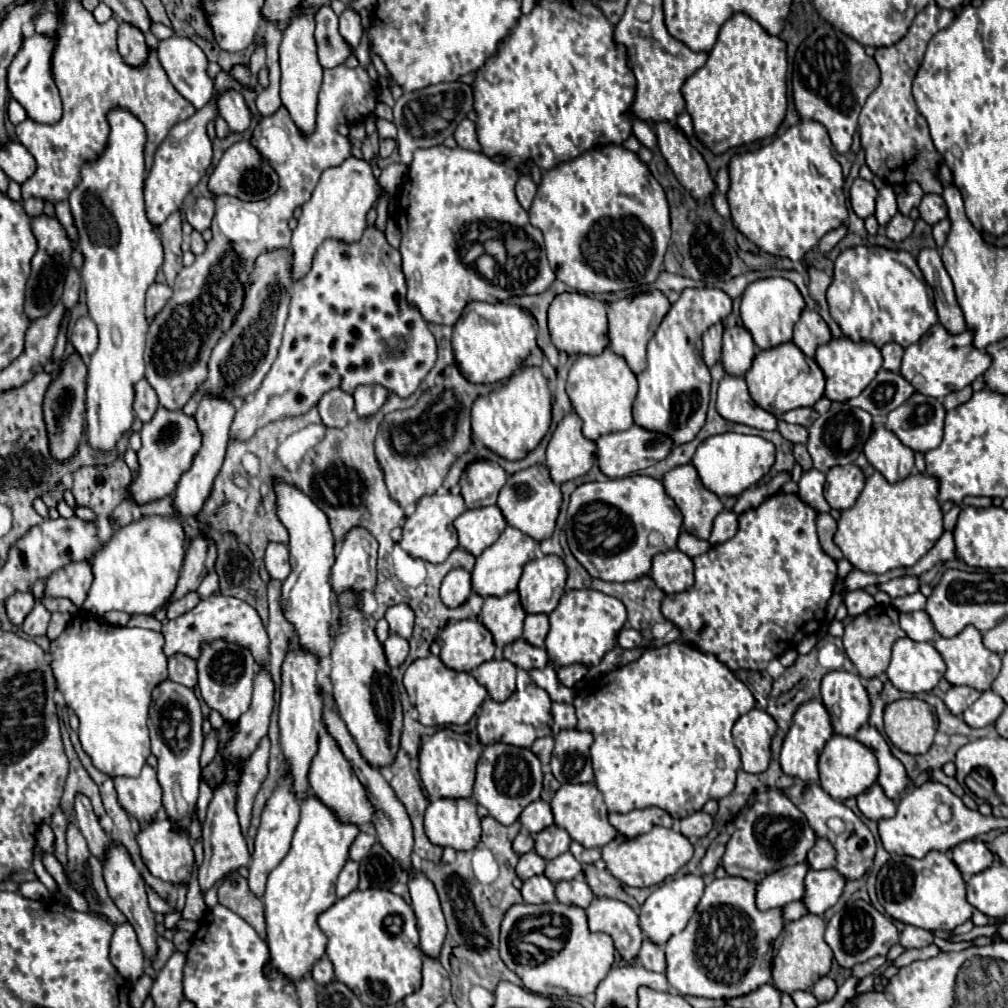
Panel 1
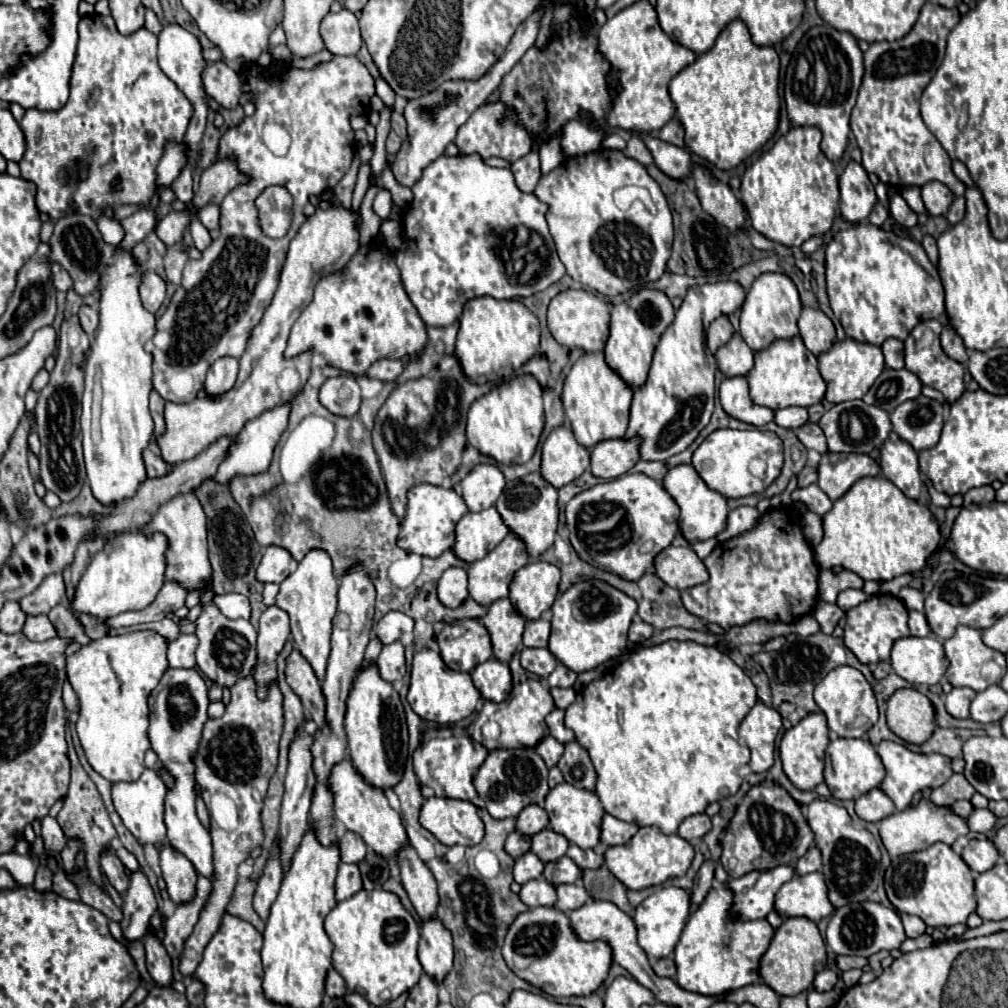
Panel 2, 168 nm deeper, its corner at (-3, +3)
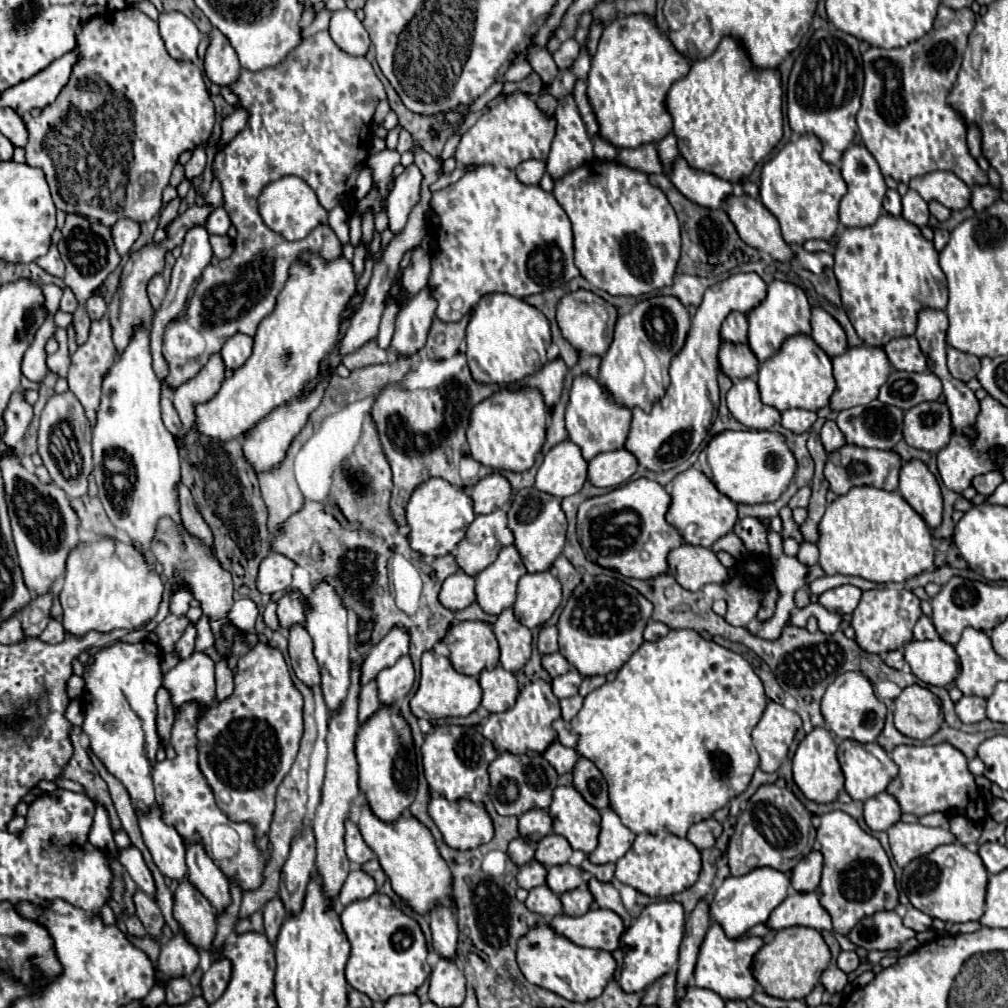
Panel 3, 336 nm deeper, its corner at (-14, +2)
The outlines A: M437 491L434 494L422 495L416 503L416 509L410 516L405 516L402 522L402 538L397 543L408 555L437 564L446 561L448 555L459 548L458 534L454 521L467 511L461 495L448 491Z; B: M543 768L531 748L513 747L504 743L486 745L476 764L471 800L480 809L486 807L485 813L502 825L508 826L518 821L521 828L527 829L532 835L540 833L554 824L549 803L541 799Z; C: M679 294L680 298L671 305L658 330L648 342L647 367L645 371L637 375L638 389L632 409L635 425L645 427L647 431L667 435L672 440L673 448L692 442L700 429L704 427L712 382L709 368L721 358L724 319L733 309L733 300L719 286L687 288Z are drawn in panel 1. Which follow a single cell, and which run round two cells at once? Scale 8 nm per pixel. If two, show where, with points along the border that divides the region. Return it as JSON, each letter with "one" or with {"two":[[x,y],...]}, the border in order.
{"A":"one","B":{"two":[[540,798],[532,801],[519,814],[517,820]]},"C":{"two":[[723,322],[720,321],[712,324],[701,335],[701,356],[703,362],[709,367]]}}

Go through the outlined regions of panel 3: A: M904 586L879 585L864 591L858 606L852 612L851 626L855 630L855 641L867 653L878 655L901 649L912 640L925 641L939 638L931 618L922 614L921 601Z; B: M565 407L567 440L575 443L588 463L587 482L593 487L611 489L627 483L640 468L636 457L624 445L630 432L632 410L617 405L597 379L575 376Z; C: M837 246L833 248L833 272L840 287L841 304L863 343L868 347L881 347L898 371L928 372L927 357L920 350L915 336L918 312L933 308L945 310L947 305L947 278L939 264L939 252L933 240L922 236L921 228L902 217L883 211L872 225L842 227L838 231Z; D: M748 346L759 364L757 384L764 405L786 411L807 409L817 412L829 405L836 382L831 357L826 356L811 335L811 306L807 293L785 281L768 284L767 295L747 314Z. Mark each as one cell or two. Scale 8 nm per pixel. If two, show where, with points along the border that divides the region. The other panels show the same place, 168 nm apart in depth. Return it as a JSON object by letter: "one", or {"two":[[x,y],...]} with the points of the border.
{"A":{"two":[[923,614],[912,627],[913,639]]},"B":{"two":[[623,448],[599,452],[586,461]]},"C":{"two":[[914,336],[904,335],[891,338],[884,347]]},"D":{"two":[[809,336],[800,333],[788,336],[773,355],[759,364]]}}

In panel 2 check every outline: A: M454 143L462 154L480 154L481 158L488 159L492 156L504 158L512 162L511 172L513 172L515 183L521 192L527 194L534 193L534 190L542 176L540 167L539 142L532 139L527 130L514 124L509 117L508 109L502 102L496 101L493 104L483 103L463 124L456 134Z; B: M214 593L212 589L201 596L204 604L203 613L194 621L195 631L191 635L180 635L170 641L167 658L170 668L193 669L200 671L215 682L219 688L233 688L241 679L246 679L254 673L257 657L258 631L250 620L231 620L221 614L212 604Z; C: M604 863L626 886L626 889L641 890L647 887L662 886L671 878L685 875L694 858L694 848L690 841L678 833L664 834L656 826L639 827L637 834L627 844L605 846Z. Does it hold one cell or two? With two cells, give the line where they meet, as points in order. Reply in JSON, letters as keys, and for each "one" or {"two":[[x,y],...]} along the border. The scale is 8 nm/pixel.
{"A":{"two":[[536,141],[525,155],[512,162]]},"B":{"two":[[194,632],[197,639],[197,647],[195,649],[196,667]]},"C":"one"}

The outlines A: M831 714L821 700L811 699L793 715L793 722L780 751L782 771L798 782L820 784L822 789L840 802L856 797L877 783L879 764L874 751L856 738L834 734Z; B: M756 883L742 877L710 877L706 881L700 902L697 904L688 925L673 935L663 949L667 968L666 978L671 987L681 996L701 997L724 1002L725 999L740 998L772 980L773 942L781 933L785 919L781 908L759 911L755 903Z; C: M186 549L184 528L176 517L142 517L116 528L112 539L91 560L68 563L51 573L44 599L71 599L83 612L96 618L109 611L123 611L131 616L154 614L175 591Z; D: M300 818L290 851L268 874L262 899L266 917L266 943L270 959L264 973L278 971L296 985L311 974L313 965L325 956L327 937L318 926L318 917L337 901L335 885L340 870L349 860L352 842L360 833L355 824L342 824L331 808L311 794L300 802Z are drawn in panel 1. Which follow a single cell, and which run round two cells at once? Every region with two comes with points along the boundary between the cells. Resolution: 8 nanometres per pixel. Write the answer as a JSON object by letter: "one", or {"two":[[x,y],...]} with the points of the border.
{"A":{"two":[[835,734],[825,743],[818,756],[819,783]]},"B":"one","C":{"two":[[89,561],[92,576],[91,585],[80,605],[81,607]]},"D":"one"}

